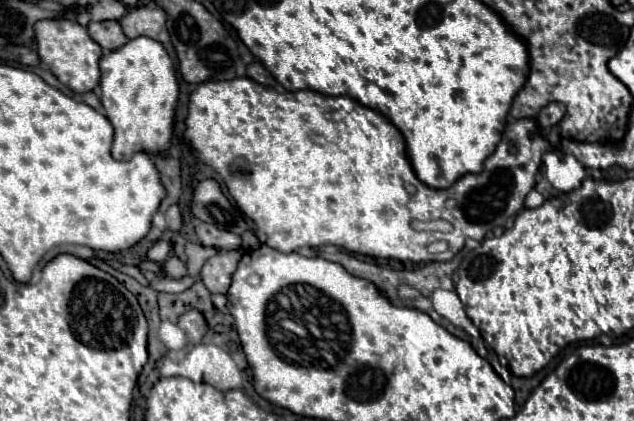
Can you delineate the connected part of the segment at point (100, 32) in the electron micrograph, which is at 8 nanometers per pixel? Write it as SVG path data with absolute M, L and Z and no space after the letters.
M91 21L87 25L87 33L89 33L89 37L93 37L93 41L97 41L101 45L103 51L119 49L127 41L127 37L121 31L121 25L117 21Z

